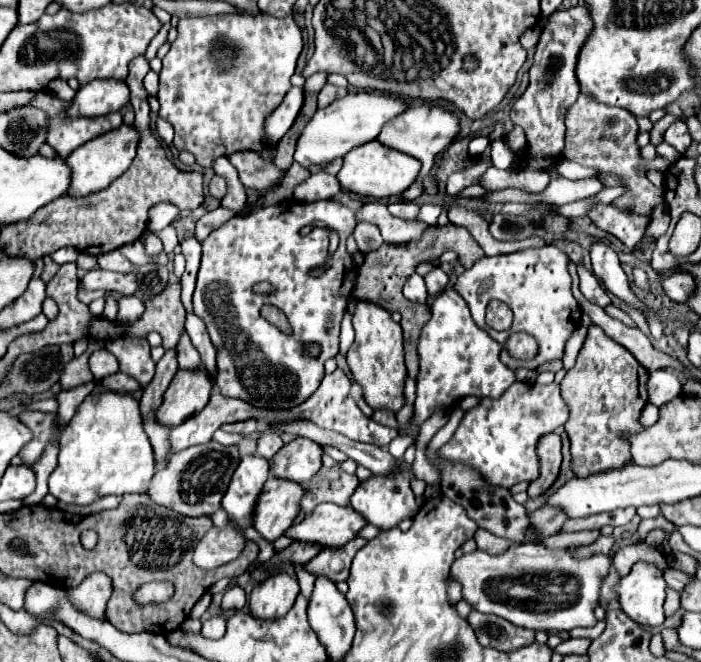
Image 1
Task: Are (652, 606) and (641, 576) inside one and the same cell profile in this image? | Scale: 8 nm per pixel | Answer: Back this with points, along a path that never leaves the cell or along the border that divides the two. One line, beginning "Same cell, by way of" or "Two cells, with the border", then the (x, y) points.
Same cell, by way of (646, 591)

